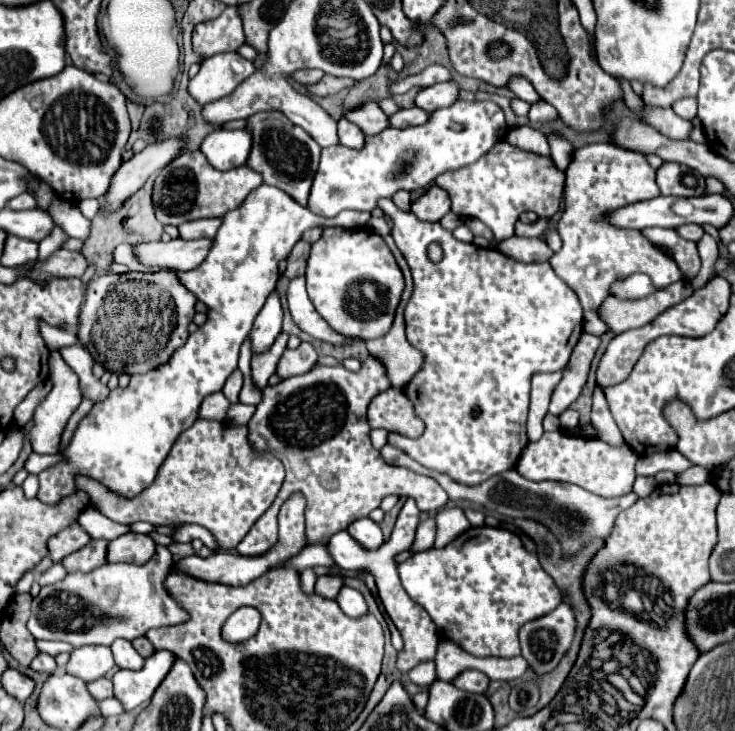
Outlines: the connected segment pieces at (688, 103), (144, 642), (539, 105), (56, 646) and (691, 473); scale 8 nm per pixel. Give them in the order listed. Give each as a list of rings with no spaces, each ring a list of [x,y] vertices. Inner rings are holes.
[[[678,99],[674,105],[672,105],[674,113],[682,119],[688,119],[692,121],[696,117],[696,99]]]
[[[146,637],[134,639],[134,641],[132,641],[132,645],[134,645],[134,649],[136,649],[142,657],[150,657],[150,655],[154,653],[154,647],[152,647],[152,643],[150,643]]]
[[[540,100],[531,105],[528,118],[531,122],[552,123],[556,121],[556,109]]]
[[[38,641],[38,649],[44,653],[50,653],[50,655],[58,655],[62,651],[72,653],[72,647],[68,643],[58,643],[58,641]]]
[[[693,465],[686,471],[682,471],[682,473],[678,473],[676,475],[676,483],[678,485],[704,485],[704,483],[708,483],[711,478],[711,473],[708,469]]]

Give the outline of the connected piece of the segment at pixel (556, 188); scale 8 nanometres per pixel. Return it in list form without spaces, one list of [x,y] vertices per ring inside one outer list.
[[[500,141],[480,161],[438,175],[436,185],[448,191],[454,213],[480,219],[492,229],[496,241],[504,241],[514,235],[514,223],[520,213],[534,211],[538,217],[552,217],[558,213],[564,179],[566,173],[560,171],[550,157],[528,153]]]

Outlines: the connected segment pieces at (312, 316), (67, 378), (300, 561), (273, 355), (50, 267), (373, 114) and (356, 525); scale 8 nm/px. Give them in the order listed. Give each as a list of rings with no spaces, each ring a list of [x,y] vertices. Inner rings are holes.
[[[292,277],[288,283],[288,291],[286,291],[286,299],[288,299],[288,311],[292,315],[292,321],[306,331],[308,335],[326,341],[326,343],[342,343],[346,341],[342,335],[336,335],[336,331],[332,331],[332,327],[328,327],[328,323],[318,315],[318,311],[312,307],[310,299],[306,297],[306,287],[304,287],[304,277]]]
[[[52,351],[50,353],[48,371],[50,371],[52,389],[46,395],[46,399],[36,407],[34,417],[32,417],[34,425],[28,431],[28,439],[32,443],[32,449],[38,455],[54,455],[54,453],[60,453],[60,437],[62,437],[62,431],[64,431],[70,415],[78,409],[78,405],[82,401],[82,393],[80,393],[80,385],[78,385],[78,375],[64,363],[64,359],[60,357],[58,351]]]
[[[308,545],[298,557],[292,557],[284,565],[294,565],[294,567],[298,567],[298,571],[304,571],[306,567],[316,567],[316,565],[322,565],[322,567],[328,567],[328,569],[336,567],[326,545]]]
[[[280,333],[272,351],[268,351],[268,355],[262,355],[260,359],[252,359],[252,379],[258,389],[264,389],[268,385],[268,379],[276,371],[278,359],[286,349],[286,341],[288,341],[288,335]]]
[[[54,251],[46,261],[36,263],[32,271],[28,271],[24,277],[32,279],[34,283],[48,283],[50,279],[62,279],[62,277],[82,277],[86,271],[84,257],[78,251]]]
[[[366,103],[364,107],[350,111],[346,119],[356,123],[366,135],[376,135],[388,127],[388,115],[380,109],[378,103]]]
[[[364,517],[364,519],[354,521],[354,523],[348,527],[348,533],[350,533],[360,545],[364,545],[366,549],[374,549],[374,547],[380,547],[380,545],[384,543],[384,537],[382,537],[382,531],[380,531],[378,523],[374,523],[370,517]]]

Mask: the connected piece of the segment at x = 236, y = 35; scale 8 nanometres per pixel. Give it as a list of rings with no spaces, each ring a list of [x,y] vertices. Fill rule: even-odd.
[[[226,7],[226,11],[218,19],[196,25],[192,43],[194,51],[202,57],[210,57],[224,51],[236,51],[244,43],[238,7]]]

